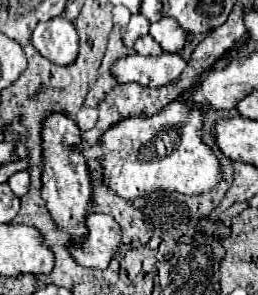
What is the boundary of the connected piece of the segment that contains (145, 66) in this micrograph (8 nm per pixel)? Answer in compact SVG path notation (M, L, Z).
M163 52L157 58L133 54L117 60L111 66L111 72L119 82L137 82L149 88L157 88L177 80L185 66L187 60L183 60L179 54Z

